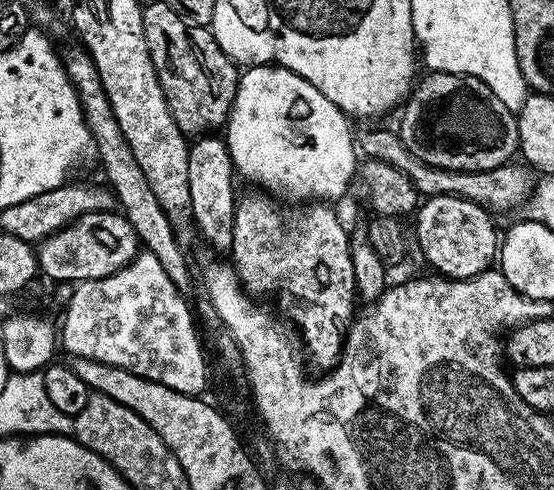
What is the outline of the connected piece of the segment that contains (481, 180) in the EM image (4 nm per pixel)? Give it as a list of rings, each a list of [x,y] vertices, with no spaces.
[[[393,129],[373,130],[369,134],[375,141],[377,150],[371,150],[369,156],[373,159],[383,160],[392,167],[407,175],[408,179],[415,184],[418,195],[433,197],[435,195],[455,195],[459,198],[479,203],[485,209],[496,212],[511,210],[521,207],[532,197],[535,185],[534,171],[526,165],[506,164],[497,169],[481,170],[479,173],[464,173],[462,170],[437,169],[434,166],[423,164],[417,157],[411,156],[403,145],[400,135]]]

